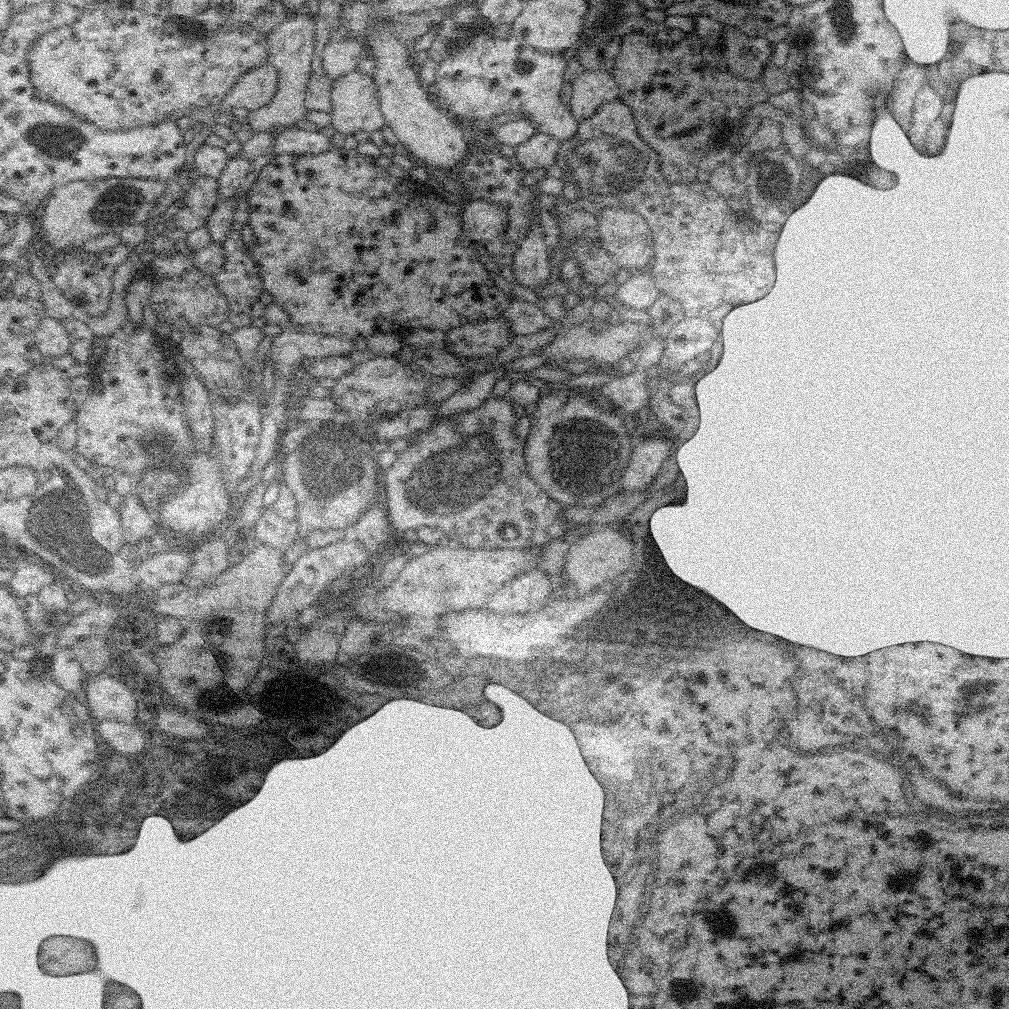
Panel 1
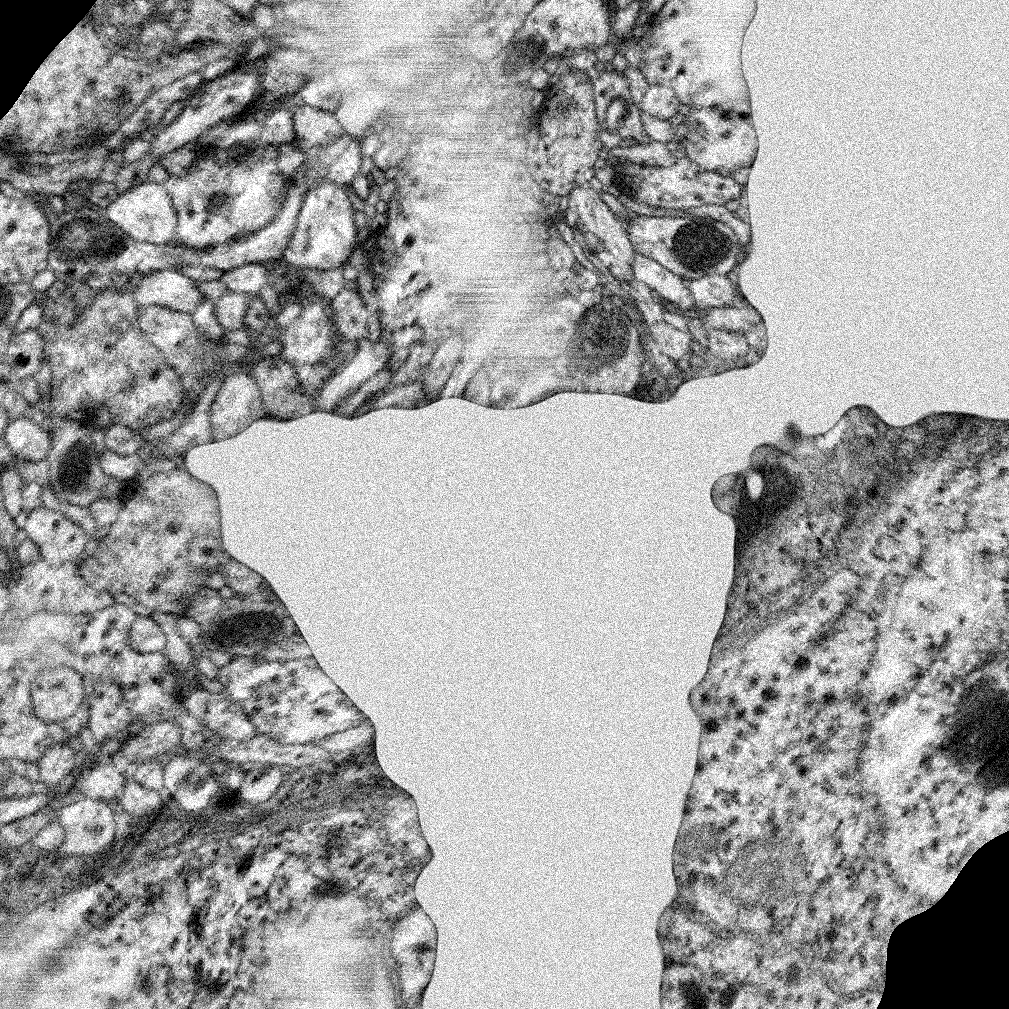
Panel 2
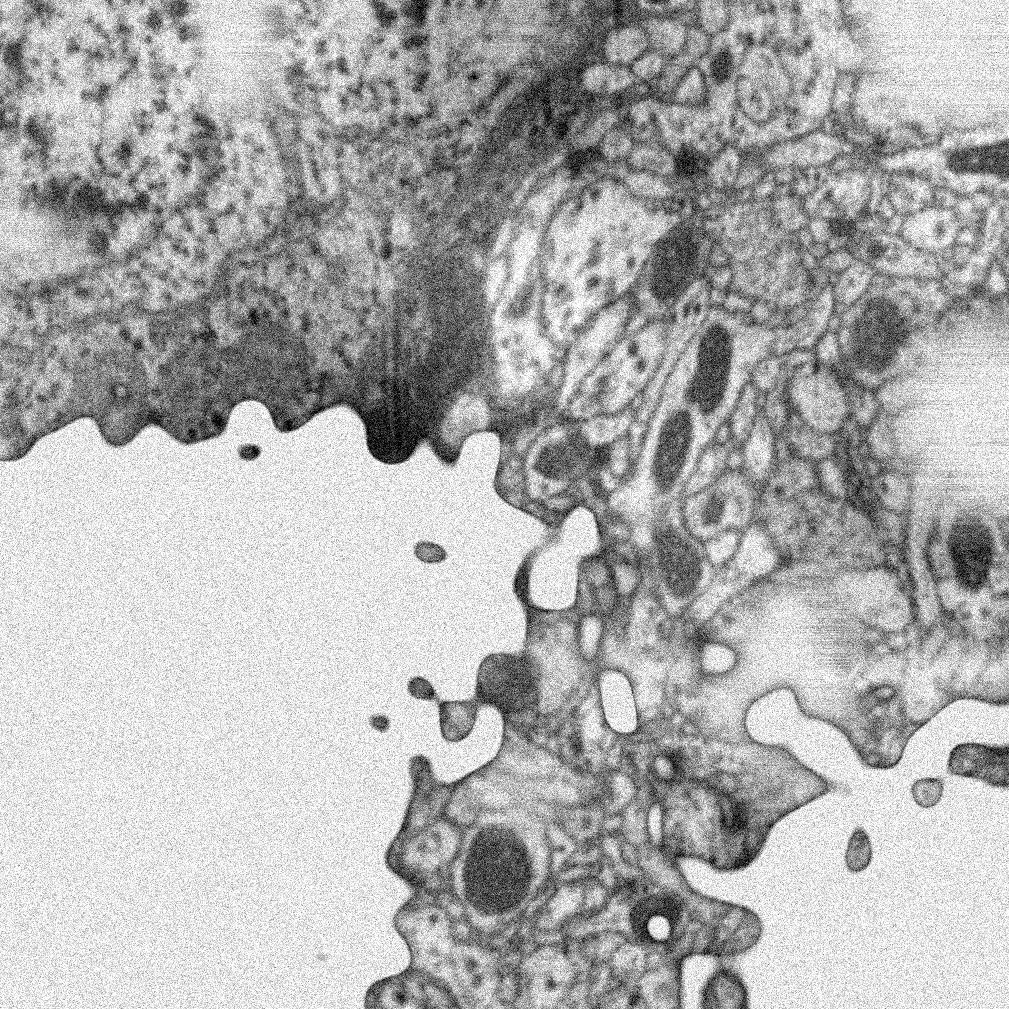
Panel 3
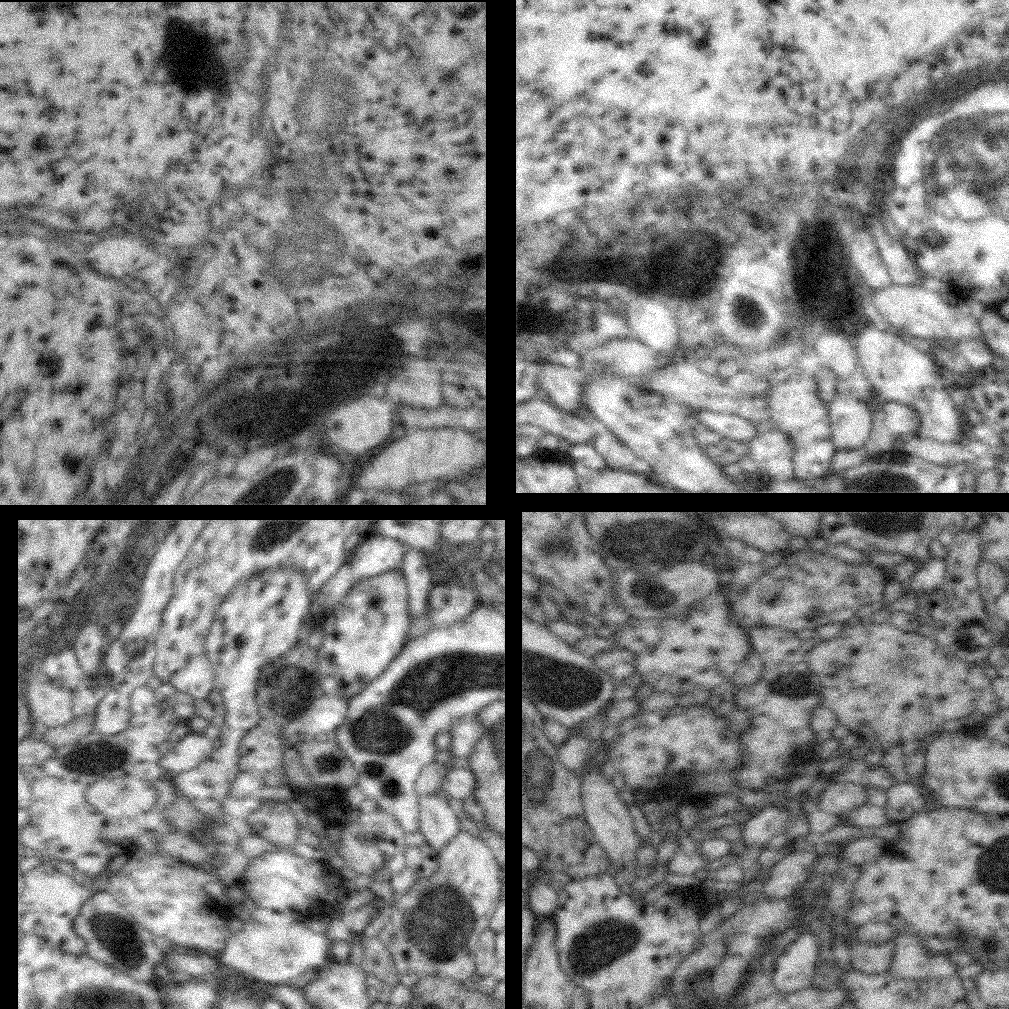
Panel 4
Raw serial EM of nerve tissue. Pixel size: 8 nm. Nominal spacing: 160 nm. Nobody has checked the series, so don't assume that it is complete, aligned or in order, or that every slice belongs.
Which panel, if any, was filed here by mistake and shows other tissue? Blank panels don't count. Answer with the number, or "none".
none

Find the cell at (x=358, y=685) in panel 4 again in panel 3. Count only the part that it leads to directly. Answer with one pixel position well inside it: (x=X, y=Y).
(x=627, y=372)

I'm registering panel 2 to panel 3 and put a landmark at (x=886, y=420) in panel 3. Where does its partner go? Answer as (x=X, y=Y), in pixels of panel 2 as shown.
(x=187, y=315)

